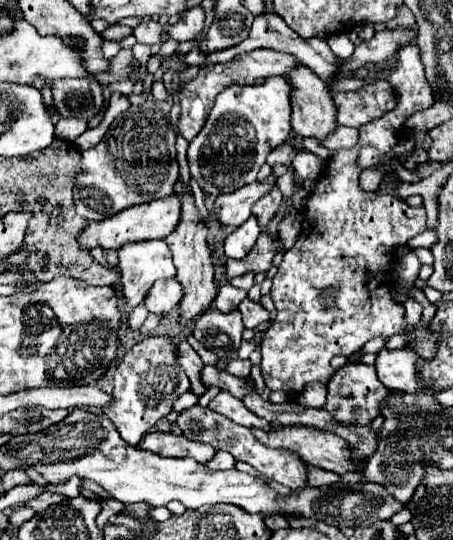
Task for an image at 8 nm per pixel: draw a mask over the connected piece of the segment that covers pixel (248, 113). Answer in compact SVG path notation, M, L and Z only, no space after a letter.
M271 76L263 84L253 86L231 86L217 96L215 106L209 112L207 124L189 142L187 156L191 174L195 176L205 194L219 196L225 192L235 192L235 188L243 188L257 178L257 172L265 164L267 154L275 146L281 146L289 138L289 132L291 132L291 86L283 76Z

